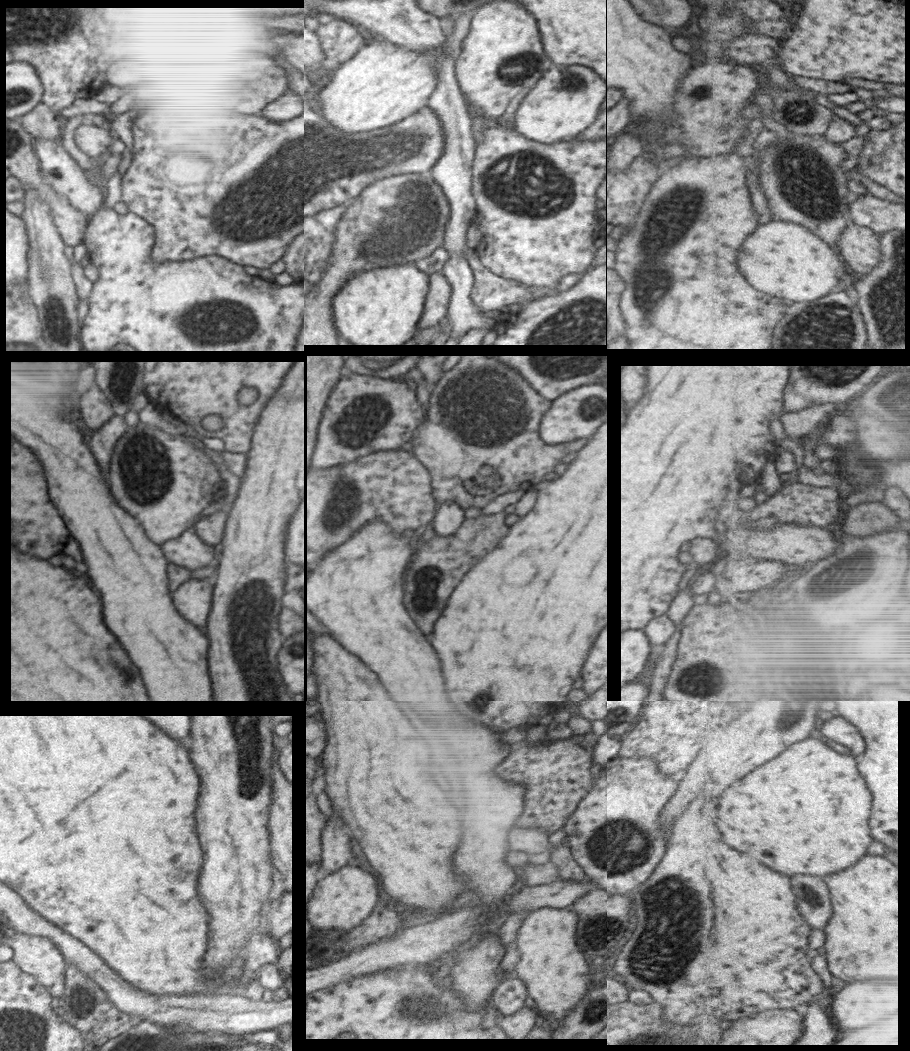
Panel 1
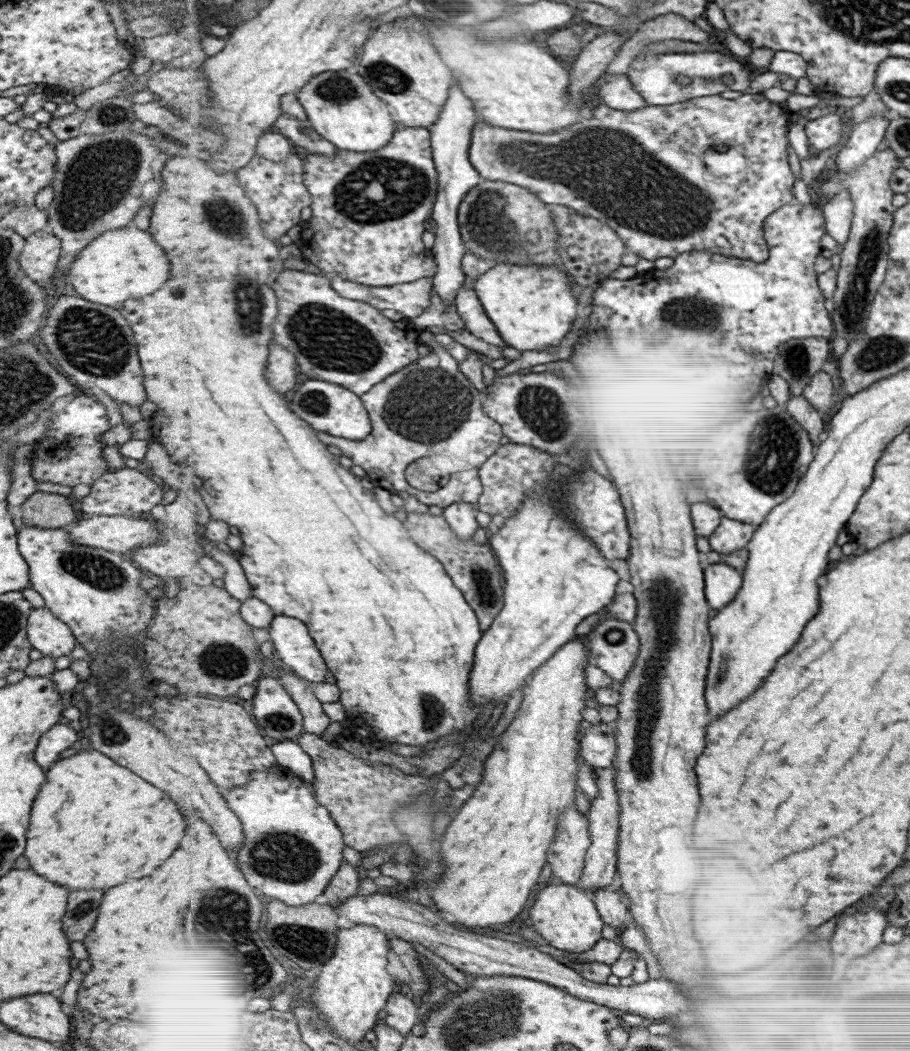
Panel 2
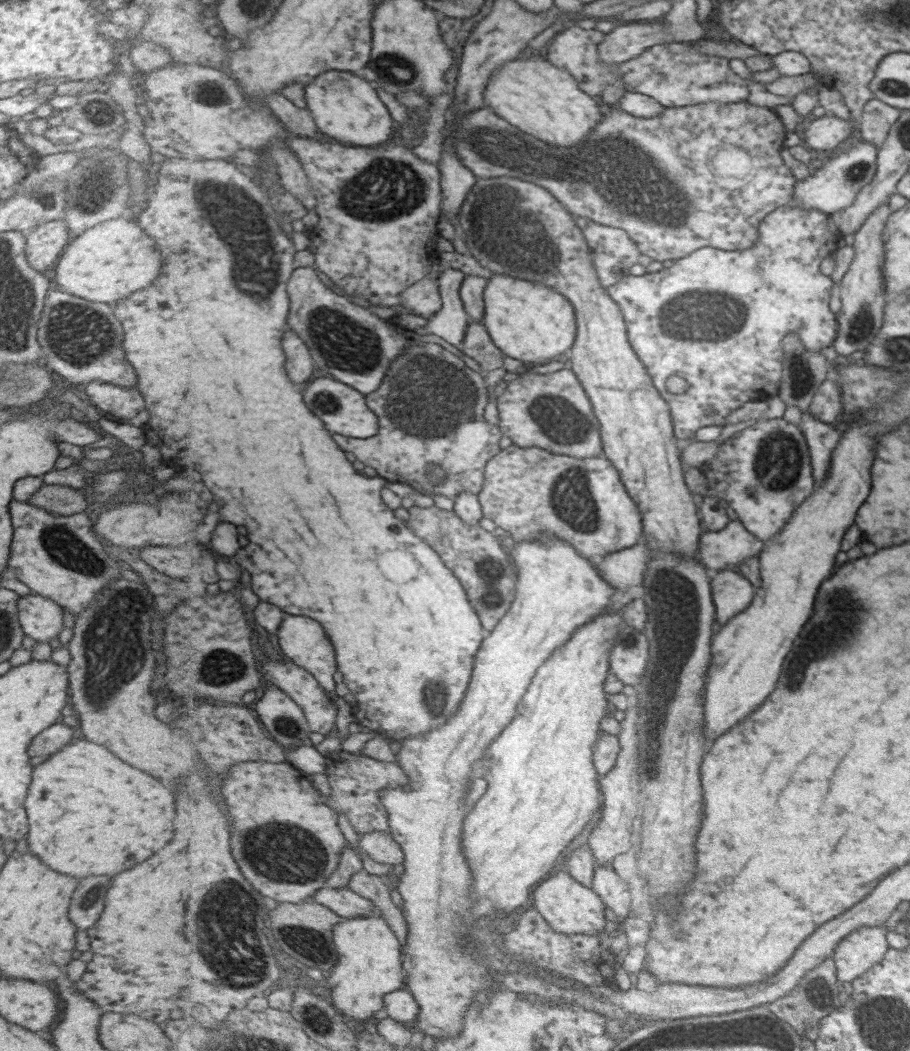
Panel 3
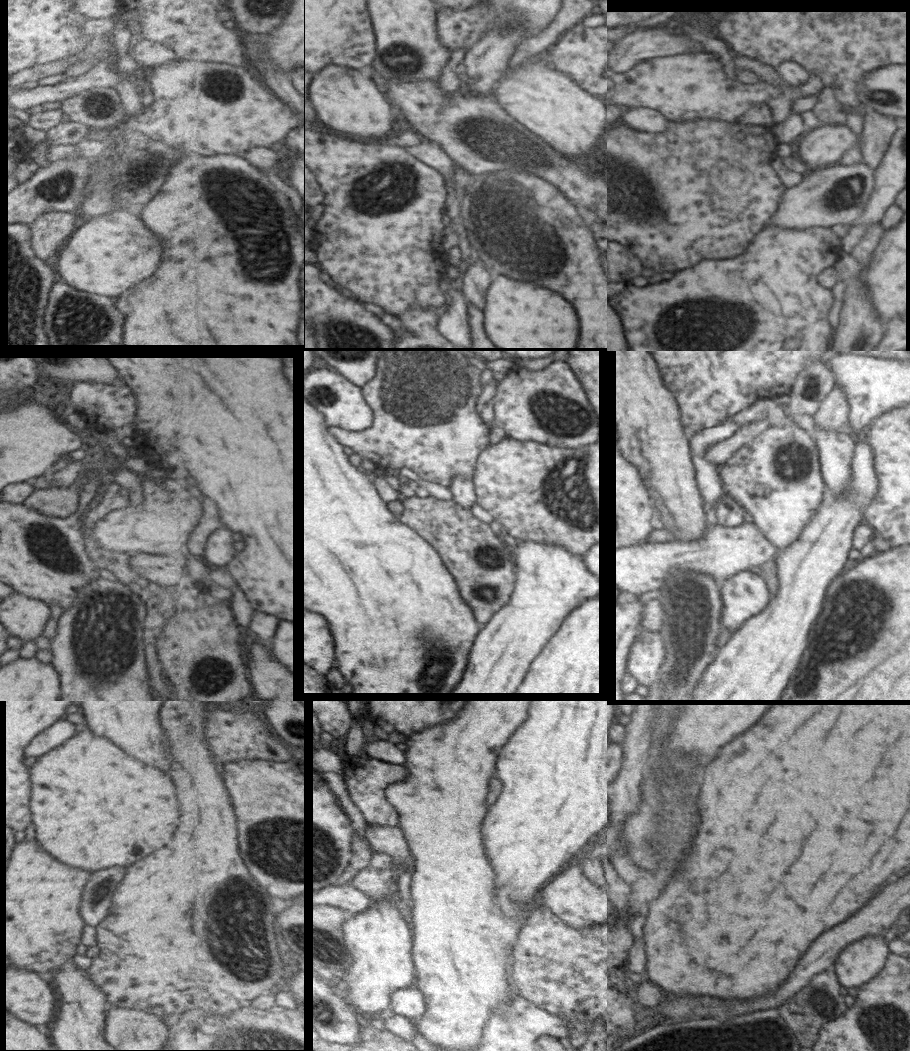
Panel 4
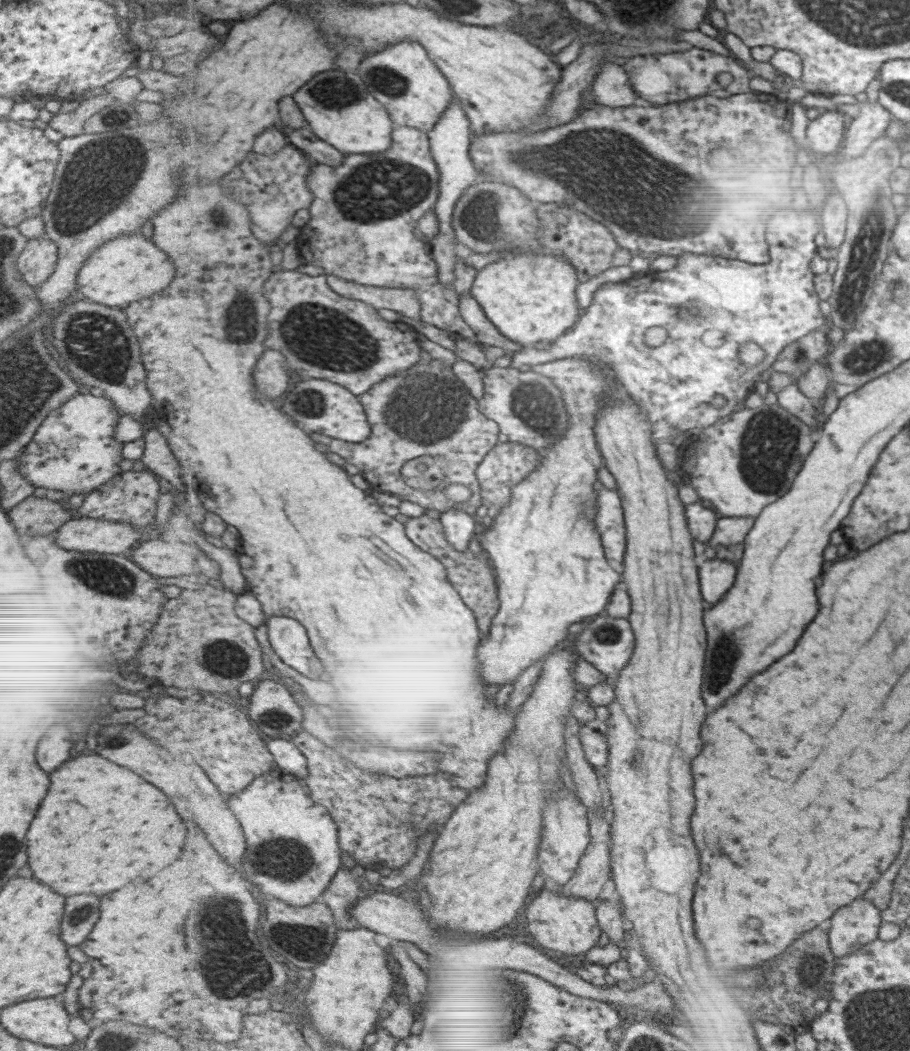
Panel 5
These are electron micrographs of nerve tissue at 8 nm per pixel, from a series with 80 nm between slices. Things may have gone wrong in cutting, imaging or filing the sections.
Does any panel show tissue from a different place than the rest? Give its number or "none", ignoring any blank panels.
none

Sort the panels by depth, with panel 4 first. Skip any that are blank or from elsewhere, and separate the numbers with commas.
4, 3, 1, 2, 5

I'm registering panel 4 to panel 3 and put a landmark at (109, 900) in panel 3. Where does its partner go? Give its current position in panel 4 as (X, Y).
(115, 899)

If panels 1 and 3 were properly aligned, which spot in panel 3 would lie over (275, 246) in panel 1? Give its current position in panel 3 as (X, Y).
(640, 239)

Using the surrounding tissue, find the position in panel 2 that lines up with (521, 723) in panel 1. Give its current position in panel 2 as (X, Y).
(390, 736)

